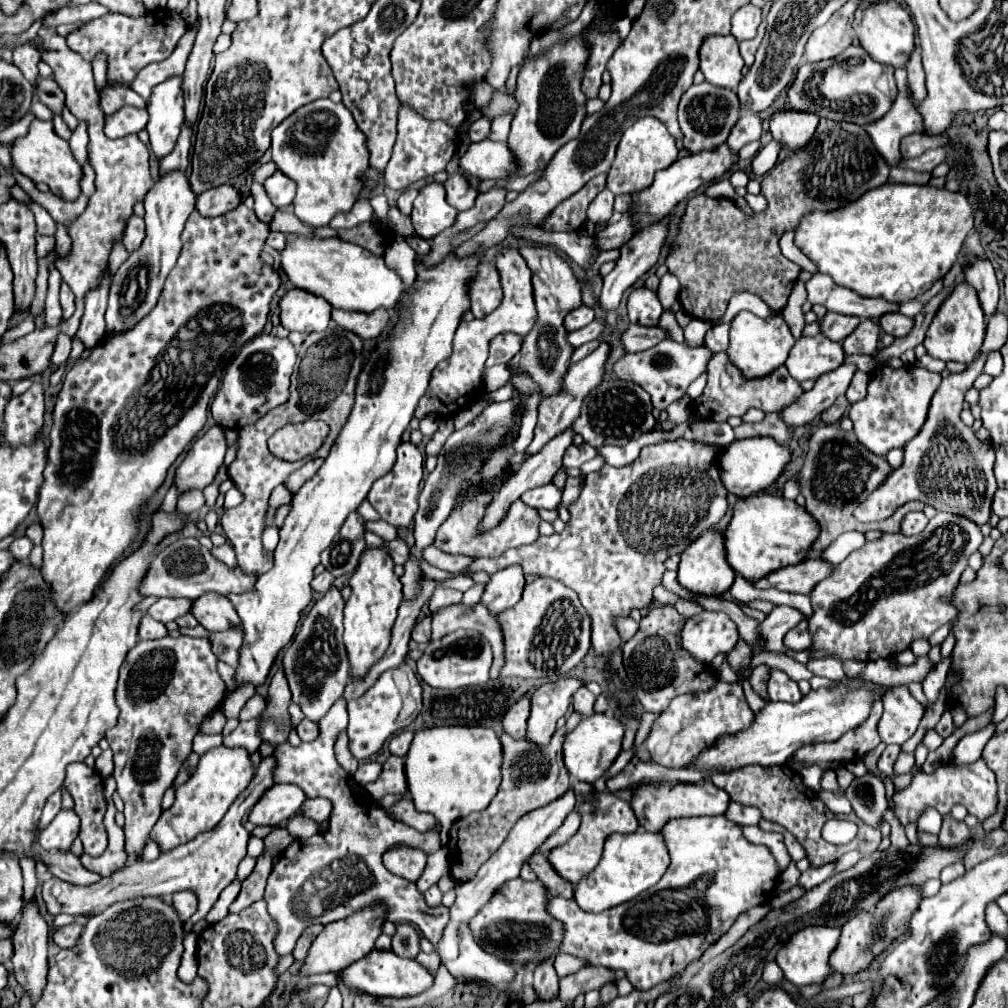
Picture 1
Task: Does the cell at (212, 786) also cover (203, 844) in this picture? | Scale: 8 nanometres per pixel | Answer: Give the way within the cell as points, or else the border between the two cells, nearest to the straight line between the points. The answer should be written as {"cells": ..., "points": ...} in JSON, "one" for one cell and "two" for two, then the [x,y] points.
{"cells":"two","points":[[165,852],[186,844],[194,840],[199,834],[215,828],[229,811],[233,802],[238,799],[243,790],[251,783],[251,780]]}

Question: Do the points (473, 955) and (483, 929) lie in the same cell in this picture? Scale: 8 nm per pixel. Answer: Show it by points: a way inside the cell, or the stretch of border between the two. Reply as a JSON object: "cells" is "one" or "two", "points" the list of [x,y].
{"cells":"two","points":[[467,926],[472,930],[471,934],[475,942],[484,951],[517,967]]}

